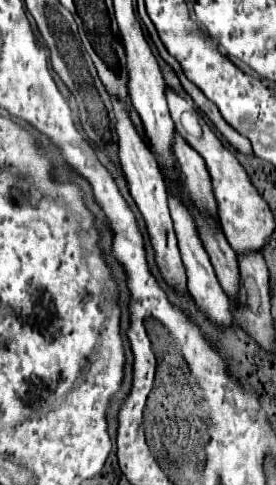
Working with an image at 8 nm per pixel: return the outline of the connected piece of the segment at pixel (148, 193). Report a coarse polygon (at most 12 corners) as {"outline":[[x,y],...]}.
{"outline":[[113,97],[119,161],[163,279],[187,287],[153,153]]}

